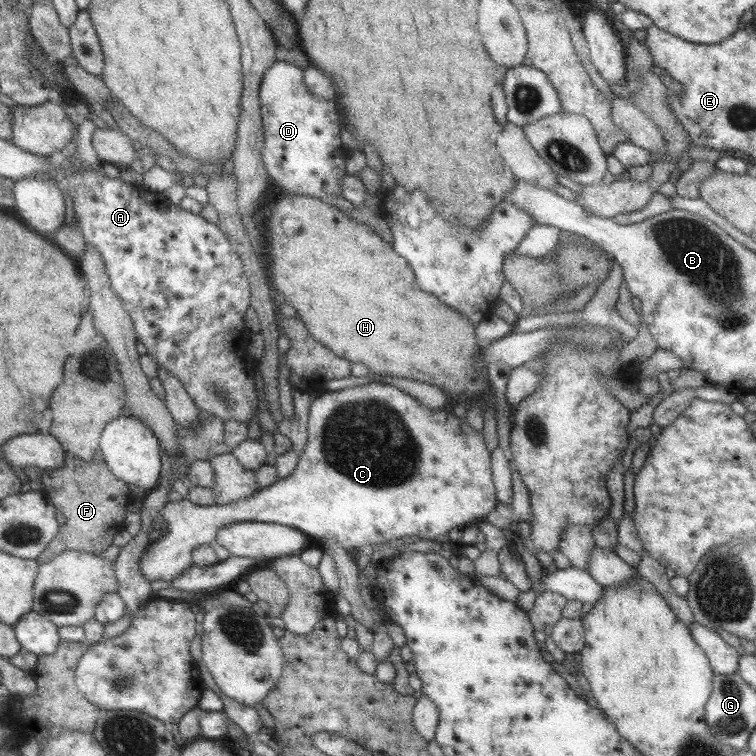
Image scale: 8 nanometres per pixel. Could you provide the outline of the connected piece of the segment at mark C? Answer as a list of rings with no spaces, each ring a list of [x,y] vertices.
[[[370,382],[335,391],[323,389],[310,402],[306,425],[307,440],[299,454],[299,459],[297,459],[297,466],[292,470],[291,474],[288,474],[285,478],[277,479],[273,484],[265,486],[265,488],[259,489],[259,491],[255,491],[249,497],[237,499],[237,501],[222,505],[213,503],[209,506],[197,506],[191,504],[186,498],[180,501],[165,503],[161,511],[159,511],[159,521],[168,523],[165,528],[167,533],[165,533],[165,536],[161,536],[145,547],[145,552],[141,553],[141,557],[139,557],[139,572],[141,572],[143,578],[147,578],[149,581],[165,580],[171,582],[171,579],[183,573],[183,570],[189,568],[189,565],[192,564],[190,554],[195,546],[201,546],[201,544],[211,545],[213,538],[215,538],[215,530],[217,528],[223,528],[227,524],[233,524],[233,522],[279,523],[300,530],[306,535],[319,540],[323,537],[335,539],[337,544],[346,549],[358,549],[360,546],[365,546],[365,544],[388,543],[393,538],[403,538],[403,536],[418,536],[420,539],[434,539],[436,536],[441,536],[441,534],[447,534],[455,526],[463,528],[465,526],[471,526],[475,522],[481,522],[481,520],[485,520],[487,513],[495,509],[498,500],[493,486],[489,451],[485,446],[481,433],[475,433],[466,423],[466,419],[459,420],[453,414],[448,403],[439,410],[428,409],[422,404],[420,405],[415,398],[401,391],[401,389],[384,382]]]

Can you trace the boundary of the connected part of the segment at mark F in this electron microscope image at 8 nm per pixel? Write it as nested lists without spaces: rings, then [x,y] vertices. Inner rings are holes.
[[[99,450],[89,462],[85,462],[71,453],[65,453],[63,465],[56,469],[40,470],[43,494],[52,502],[56,510],[65,517],[64,524],[59,527],[55,536],[47,543],[45,550],[37,558],[38,564],[49,561],[55,555],[66,550],[100,553],[112,544],[113,536],[123,528],[123,518],[127,505],[132,499],[127,483],[115,478],[107,468]]]

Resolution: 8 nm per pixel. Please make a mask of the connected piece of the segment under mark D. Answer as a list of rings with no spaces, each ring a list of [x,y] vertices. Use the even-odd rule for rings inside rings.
[[[275,60],[263,73],[258,96],[263,127],[260,158],[270,184],[285,193],[327,201],[331,195],[341,196],[339,182],[346,174],[344,161],[349,150],[339,139],[343,124],[337,104],[313,98],[303,84],[303,71],[291,62]]]

